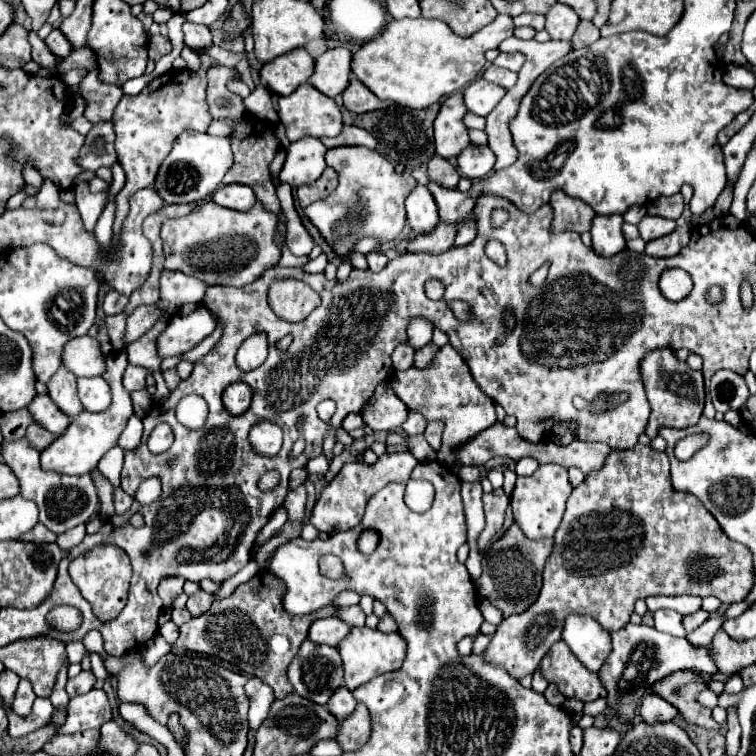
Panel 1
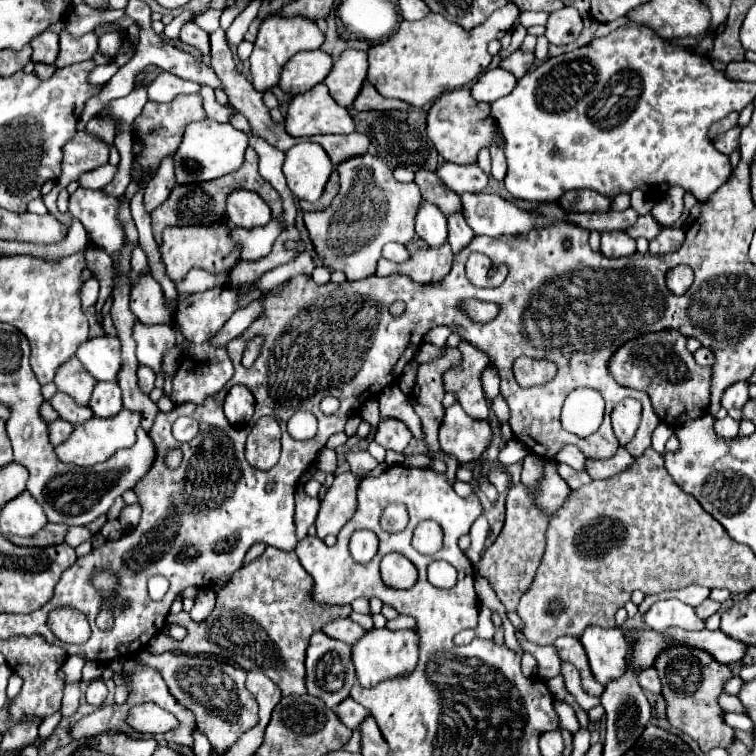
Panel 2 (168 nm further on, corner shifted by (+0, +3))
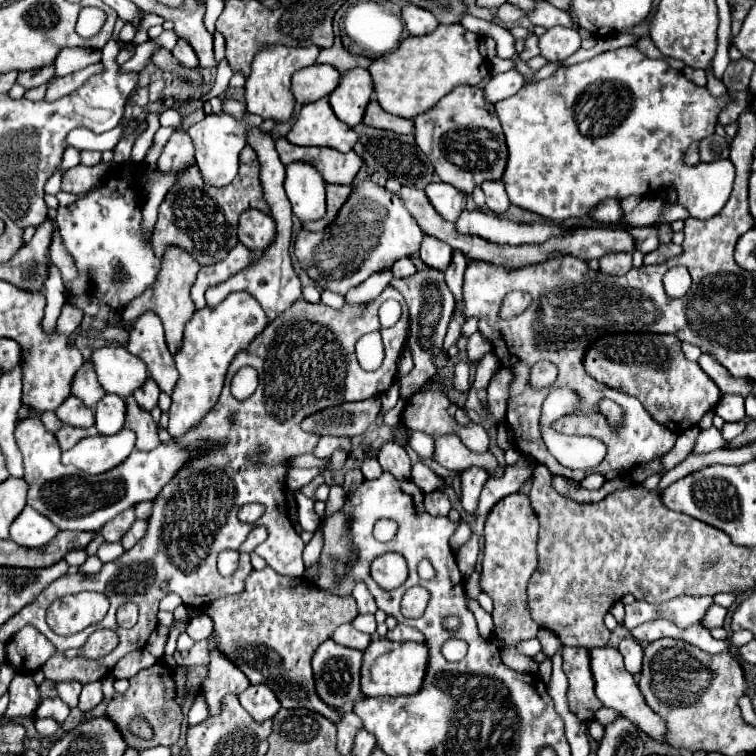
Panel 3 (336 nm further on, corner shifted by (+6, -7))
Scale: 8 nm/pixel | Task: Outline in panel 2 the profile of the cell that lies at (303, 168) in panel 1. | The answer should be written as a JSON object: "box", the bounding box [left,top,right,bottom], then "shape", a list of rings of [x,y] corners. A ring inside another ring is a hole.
{"box":[283,142,333,200],"shape":[[[301,142],[285,152],[283,174],[289,190],[299,200],[319,200],[331,170],[333,166],[331,160],[327,160],[327,152],[323,152],[323,148],[315,142]]]}

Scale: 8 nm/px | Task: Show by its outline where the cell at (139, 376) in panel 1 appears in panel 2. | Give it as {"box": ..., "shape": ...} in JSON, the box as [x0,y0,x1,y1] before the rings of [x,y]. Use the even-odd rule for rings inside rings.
{"box":[137,366,155,394],"shape":[[[139,366],[137,376],[139,376],[139,388],[145,394],[149,394],[155,388],[155,372],[151,368],[147,368],[147,366]]]}

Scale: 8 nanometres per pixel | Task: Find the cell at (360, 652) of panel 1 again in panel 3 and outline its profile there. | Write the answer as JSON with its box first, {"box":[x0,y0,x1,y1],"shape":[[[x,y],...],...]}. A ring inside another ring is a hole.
{"box":[361,640,427,696],"shape":[[[375,640],[363,652],[361,666],[361,692],[363,696],[401,696],[415,694],[421,688],[427,666],[427,646],[417,642],[389,642]]]}

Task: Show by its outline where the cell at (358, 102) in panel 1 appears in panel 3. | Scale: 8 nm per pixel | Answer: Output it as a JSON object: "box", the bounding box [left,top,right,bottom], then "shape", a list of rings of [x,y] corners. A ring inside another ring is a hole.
{"box":[363,100,413,134],"shape":[[[371,100],[369,106],[365,108],[363,124],[373,126],[373,128],[381,128],[381,130],[391,130],[397,134],[411,134],[413,132],[413,120],[399,118],[399,116],[385,112],[377,100]]]}

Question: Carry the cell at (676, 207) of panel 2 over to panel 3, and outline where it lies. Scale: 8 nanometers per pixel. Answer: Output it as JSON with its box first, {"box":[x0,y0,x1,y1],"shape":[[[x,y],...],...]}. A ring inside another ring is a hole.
{"box":[629,226,659,254],"shape":[[[639,226],[639,228],[631,228],[629,232],[637,240],[637,250],[641,250],[643,254],[657,250],[659,246],[659,228],[657,226]]]}

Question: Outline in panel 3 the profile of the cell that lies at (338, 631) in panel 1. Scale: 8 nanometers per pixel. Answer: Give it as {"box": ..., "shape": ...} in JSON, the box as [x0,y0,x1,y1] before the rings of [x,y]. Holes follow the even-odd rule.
{"box":[331,624,371,650],"shape":[[[343,624],[335,630],[331,640],[341,644],[341,646],[349,646],[349,648],[355,648],[355,650],[365,650],[371,642],[371,636],[363,634],[363,632],[357,632],[351,624]]]}

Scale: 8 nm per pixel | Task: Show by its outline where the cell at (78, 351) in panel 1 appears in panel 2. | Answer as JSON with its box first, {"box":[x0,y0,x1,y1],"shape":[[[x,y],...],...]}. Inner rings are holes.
{"box":[75,336,121,380],"shape":[[[99,336],[83,342],[75,354],[97,380],[117,380],[121,370],[121,342],[117,336]]]}

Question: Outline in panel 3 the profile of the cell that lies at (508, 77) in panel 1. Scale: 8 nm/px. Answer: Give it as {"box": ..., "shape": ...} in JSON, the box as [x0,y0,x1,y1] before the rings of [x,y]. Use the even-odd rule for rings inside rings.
{"box":[519,34,539,62],"shape":[[[533,34],[533,36],[529,36],[527,38],[527,42],[525,42],[525,48],[523,48],[523,52],[519,54],[519,58],[523,60],[523,62],[529,62],[533,56],[537,56],[539,54],[539,46],[537,46],[537,36]]]}

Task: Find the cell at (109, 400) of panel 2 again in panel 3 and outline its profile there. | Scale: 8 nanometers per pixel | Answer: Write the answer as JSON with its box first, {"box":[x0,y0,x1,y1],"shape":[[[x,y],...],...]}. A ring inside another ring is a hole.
{"box":[95,394,125,434],"shape":[[[105,394],[95,406],[95,428],[99,434],[115,434],[125,422],[125,402],[117,394]]]}

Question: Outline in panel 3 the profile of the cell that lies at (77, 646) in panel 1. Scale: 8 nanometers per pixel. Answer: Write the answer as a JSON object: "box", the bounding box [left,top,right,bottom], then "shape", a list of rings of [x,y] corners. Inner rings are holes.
{"box":[35,698,71,722],"shape":[[[45,698],[39,704],[35,716],[37,718],[55,718],[57,722],[65,722],[65,718],[69,716],[69,710],[71,708],[61,698]]]}

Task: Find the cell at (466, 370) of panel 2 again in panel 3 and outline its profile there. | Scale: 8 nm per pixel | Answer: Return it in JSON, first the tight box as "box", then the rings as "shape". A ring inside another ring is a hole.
{"box":[467,332,491,364],"shape":[[[475,332],[467,342],[467,358],[469,358],[469,362],[479,364],[481,358],[485,354],[489,354],[489,352],[491,352],[491,344],[479,332]]]}

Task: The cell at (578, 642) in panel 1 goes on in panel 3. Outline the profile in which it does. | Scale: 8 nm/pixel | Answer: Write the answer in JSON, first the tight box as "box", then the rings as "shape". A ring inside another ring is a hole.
{"box":[589,646,665,740],"shape":[[[605,646],[605,648],[591,648],[589,650],[589,658],[591,658],[591,672],[593,672],[593,680],[595,680],[595,694],[597,698],[603,702],[603,706],[613,708],[615,712],[623,714],[625,718],[633,720],[643,732],[647,732],[651,738],[663,740],[665,734],[665,722],[645,704],[643,694],[639,692],[639,686],[635,684],[635,678],[625,670],[623,666],[623,656],[617,648],[613,646]]]}

